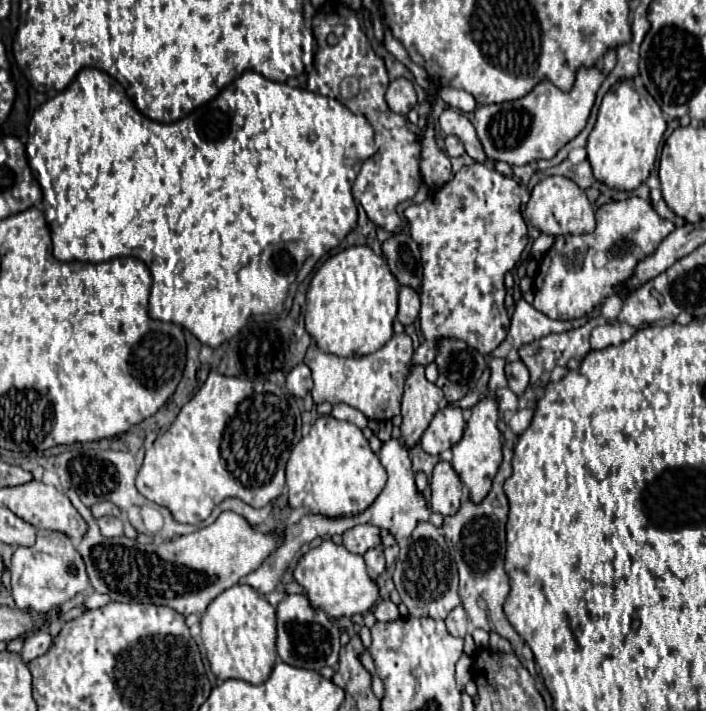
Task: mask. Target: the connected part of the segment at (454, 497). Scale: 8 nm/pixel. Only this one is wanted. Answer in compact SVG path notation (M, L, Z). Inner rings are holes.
M438 462L432 474L432 500L430 508L434 514L454 516L460 510L462 500L462 482L450 462Z

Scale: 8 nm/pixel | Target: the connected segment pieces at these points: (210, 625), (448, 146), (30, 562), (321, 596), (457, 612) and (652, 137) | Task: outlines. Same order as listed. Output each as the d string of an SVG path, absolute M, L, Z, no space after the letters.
M236 584L228 590L224 590L206 608L206 612L200 620L200 628L202 628L202 632L200 632L202 646L206 650L210 670L214 672L216 678L220 678L220 680L238 678L238 680L246 680L250 684L262 684L270 676L272 666L276 664L276 658L278 658L278 654L276 654L276 610L254 588Z
M446 136L446 138L444 138L444 150L446 150L446 154L448 154L450 158L464 154L464 146L462 146L462 142L460 142L456 136Z
M40 532L32 548L16 548L10 564L10 574L12 598L16 602L16 608L32 610L44 616L50 614L50 610L66 604L88 586L82 556L74 550L70 538L58 532Z
M324 540L318 548L302 554L292 570L294 580L306 590L306 598L312 608L324 610L328 616L354 616L368 612L378 596L376 582L368 578L366 564L360 554L348 552L344 546L338 546L330 540Z
M462 606L454 608L446 618L446 626L448 626L450 634L464 638L466 632L468 632L468 614L466 614L466 610Z
M622 80L618 82L616 86L610 88L610 92L604 96L602 100L602 106L600 106L600 112L598 112L598 120L588 136L588 144L586 144L586 150L588 150L588 162L592 164L592 172L594 172L594 178L600 180L602 184L606 184L608 188L616 188L616 190L636 190L642 182L646 182L650 170L654 168L656 164L656 158L658 158L658 148L660 148L664 132L667 129L667 122L663 114L657 110L661 109L658 103L650 94L649 101L646 98L642 98L632 82L628 80Z

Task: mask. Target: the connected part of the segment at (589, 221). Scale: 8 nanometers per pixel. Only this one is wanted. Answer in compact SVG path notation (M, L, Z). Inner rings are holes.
M548 176L540 180L534 190L530 192L530 200L526 204L524 216L532 222L534 228L538 228L544 234L560 236L560 234L584 234L594 230L594 208L588 202L584 190L576 182L564 176Z

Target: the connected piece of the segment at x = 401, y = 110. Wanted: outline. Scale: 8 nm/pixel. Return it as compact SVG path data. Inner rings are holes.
M404 78L390 82L388 92L386 92L386 102L392 112L406 116L416 106L416 92L414 92L412 82Z

